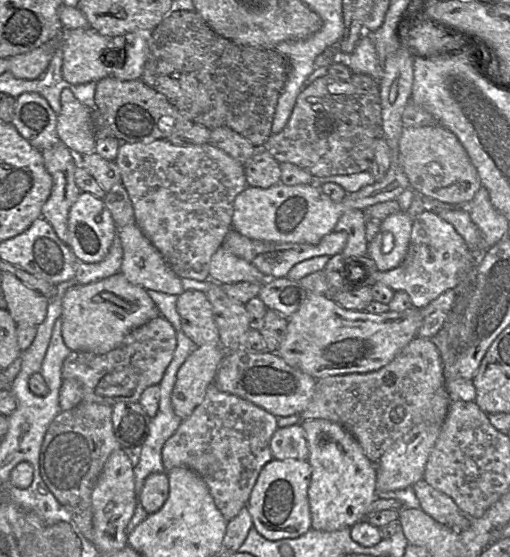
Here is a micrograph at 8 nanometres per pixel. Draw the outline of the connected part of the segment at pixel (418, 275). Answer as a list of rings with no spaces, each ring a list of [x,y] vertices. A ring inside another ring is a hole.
[[[423,211],[413,220],[408,250],[401,264],[389,271],[373,271],[365,282],[368,286],[380,282],[394,292],[406,292],[413,307],[422,309],[440,294],[454,289],[474,258],[476,255],[451,224],[432,211]]]

